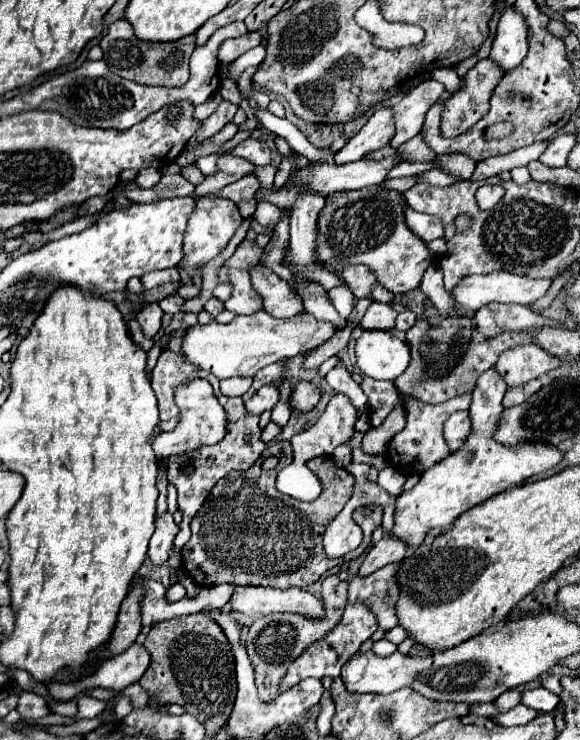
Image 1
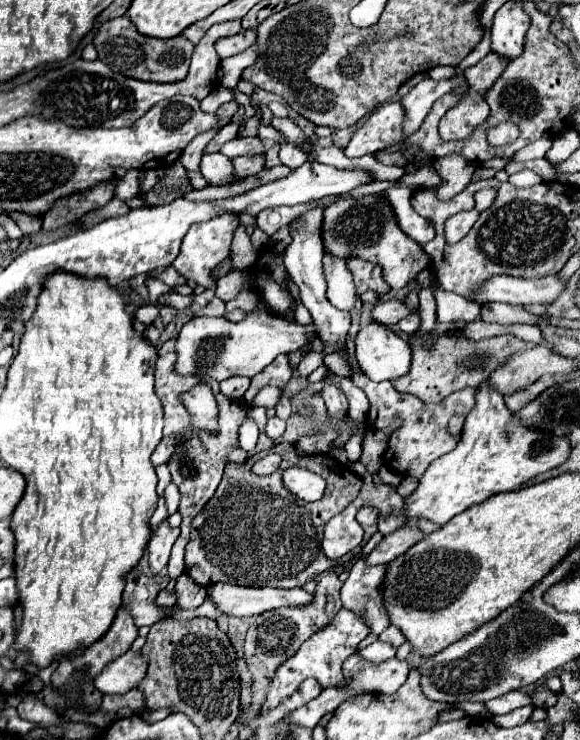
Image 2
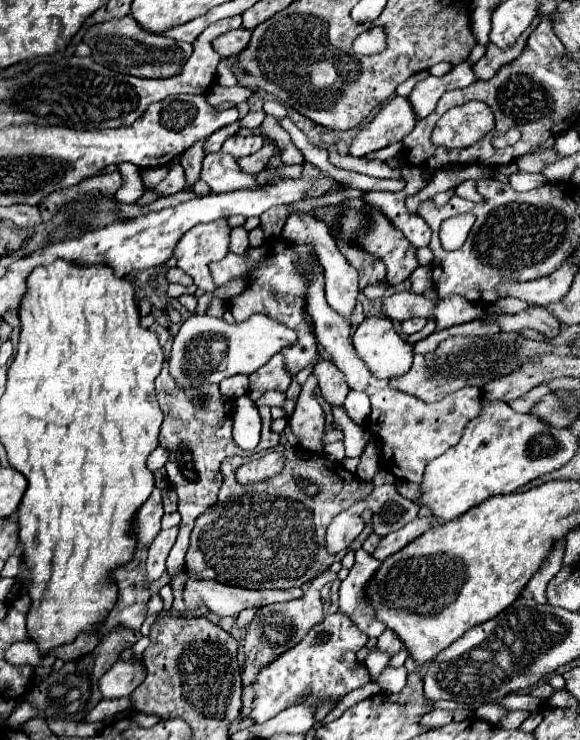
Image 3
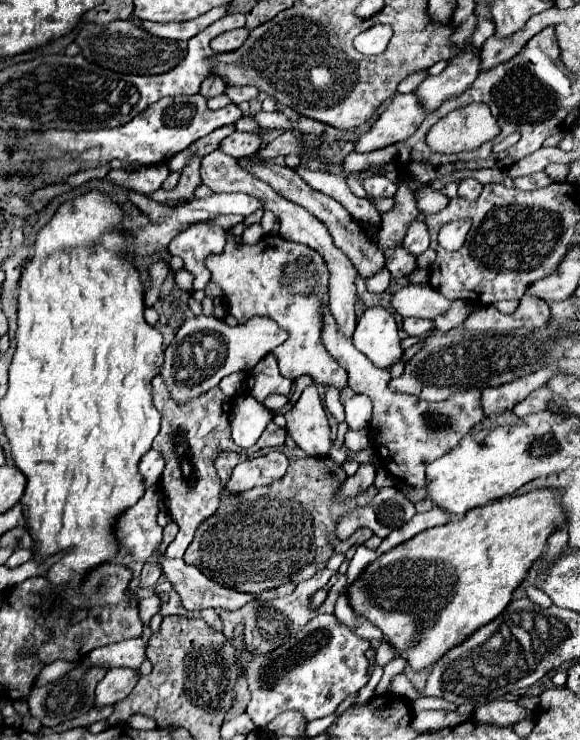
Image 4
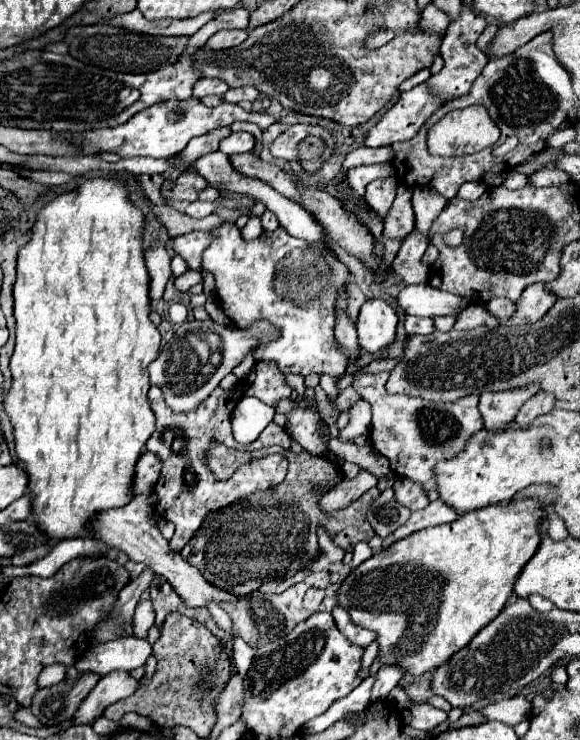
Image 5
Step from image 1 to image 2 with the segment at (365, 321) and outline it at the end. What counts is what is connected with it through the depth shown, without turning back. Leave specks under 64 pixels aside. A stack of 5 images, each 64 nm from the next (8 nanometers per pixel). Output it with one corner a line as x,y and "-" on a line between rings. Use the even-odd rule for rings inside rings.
380,300
372,308
372,322
384,324
384,326
394,326
402,318
406,318
406,314
410,314
410,312
414,312
414,310
410,310
402,300

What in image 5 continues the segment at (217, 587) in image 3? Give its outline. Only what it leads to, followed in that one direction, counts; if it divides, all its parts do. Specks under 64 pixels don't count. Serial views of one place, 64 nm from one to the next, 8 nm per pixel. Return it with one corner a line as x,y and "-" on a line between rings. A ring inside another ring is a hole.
146,492
146,494
138,494
132,498
130,504
122,506
122,508
114,508
108,512
102,512
96,516
96,520
92,522
92,532
98,540
102,540
104,544
108,544
110,548
120,548
122,552
128,554
130,560
134,562
142,562
150,568
154,568
156,574
164,576
170,586
178,592
178,596
184,600
186,608
198,608
198,606
206,606
208,602
218,602
218,604
226,604
226,602
238,602
240,596
234,596
222,588
216,588
214,584
206,582
206,578
202,576
202,572
194,566
190,566
180,554
170,552
168,548
168,540
164,540
164,536
160,534
158,526
154,522
150,522
150,514
154,512
154,492

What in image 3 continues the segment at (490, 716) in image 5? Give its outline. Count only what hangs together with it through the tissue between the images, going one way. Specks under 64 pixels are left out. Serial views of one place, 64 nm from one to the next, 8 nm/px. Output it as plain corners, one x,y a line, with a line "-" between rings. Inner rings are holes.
484,704
484,706
480,706
480,708
476,710
476,716
482,718
482,720
486,720
486,722
490,722
490,724
498,724
498,720
500,720
504,714
506,714
506,710
502,710
502,708
496,706
496,704

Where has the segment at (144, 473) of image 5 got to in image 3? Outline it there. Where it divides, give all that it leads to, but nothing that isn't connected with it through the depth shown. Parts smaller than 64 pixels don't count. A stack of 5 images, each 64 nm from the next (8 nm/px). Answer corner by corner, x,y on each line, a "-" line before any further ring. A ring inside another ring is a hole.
156,448
150,456
148,456
148,468
152,472
156,472
158,468
162,468
166,464
166,458
168,458
168,450
166,448

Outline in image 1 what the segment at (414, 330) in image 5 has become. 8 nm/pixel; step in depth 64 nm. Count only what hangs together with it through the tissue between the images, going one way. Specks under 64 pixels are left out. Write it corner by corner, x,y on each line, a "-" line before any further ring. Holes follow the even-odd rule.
404,310
404,312
400,312
400,314
396,316
394,328
400,330
400,332
406,332
406,330
410,330
414,324
416,324
416,314
414,314
412,310

